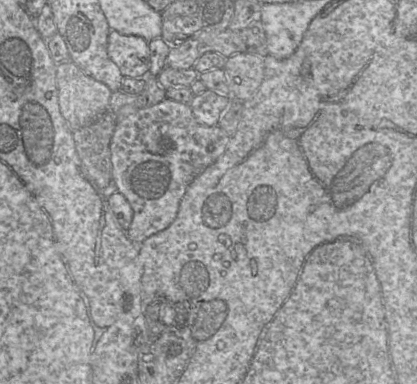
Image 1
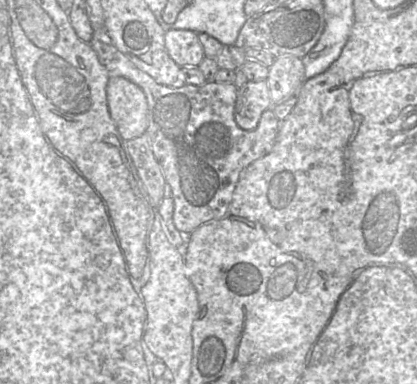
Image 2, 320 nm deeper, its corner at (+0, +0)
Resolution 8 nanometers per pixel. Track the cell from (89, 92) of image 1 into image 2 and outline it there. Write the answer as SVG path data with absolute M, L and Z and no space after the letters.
M110 75L107 84L110 115L124 140L145 134L148 127L148 105L143 90L121 76Z

